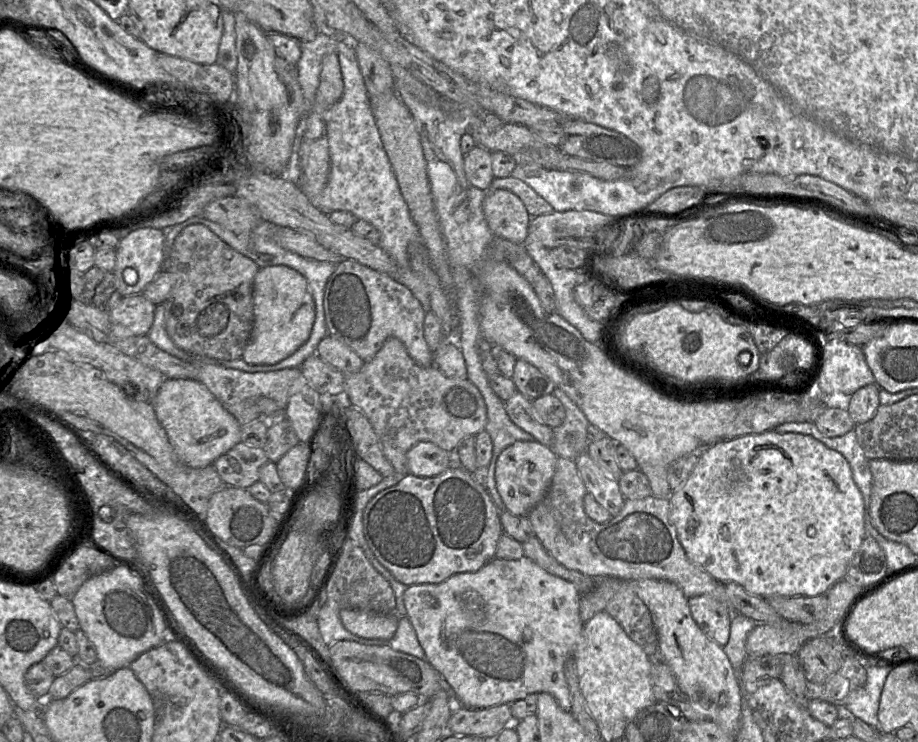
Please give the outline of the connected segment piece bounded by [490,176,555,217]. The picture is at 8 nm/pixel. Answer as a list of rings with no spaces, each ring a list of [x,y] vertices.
[[[512,176],[506,178],[494,178],[490,187],[493,190],[509,190],[517,195],[531,217],[549,215],[555,211],[553,207],[529,185]]]

